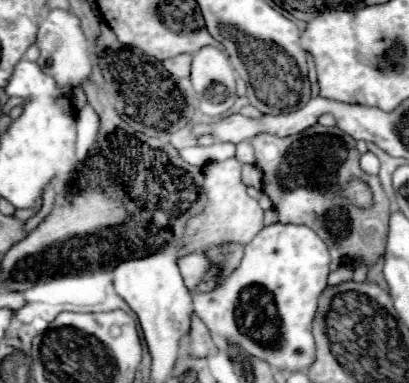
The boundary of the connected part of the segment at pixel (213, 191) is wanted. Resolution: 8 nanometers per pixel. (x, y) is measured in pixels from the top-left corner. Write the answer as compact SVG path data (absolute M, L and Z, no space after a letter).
M236 158L208 164L204 168L202 192L208 198L206 208L200 216L196 216L188 222L186 236L184 236L186 246L180 250L180 254L204 252L210 246L224 244L224 242L248 244L264 228L264 222L262 222L264 210L260 208L260 204L254 198L248 198L246 186L240 180L240 166L238 166Z

